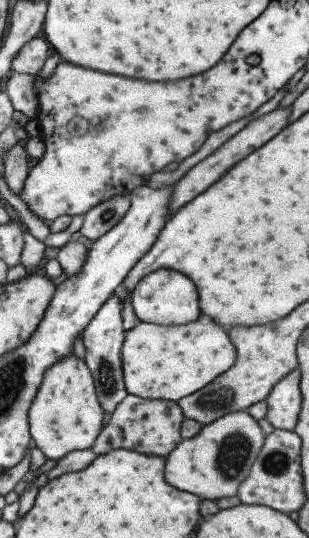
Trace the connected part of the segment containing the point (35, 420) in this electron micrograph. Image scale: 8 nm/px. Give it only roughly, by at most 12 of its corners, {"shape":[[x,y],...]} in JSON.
{"shape":[[56,360],[27,409],[54,464],[89,449],[102,408],[84,360]]}

